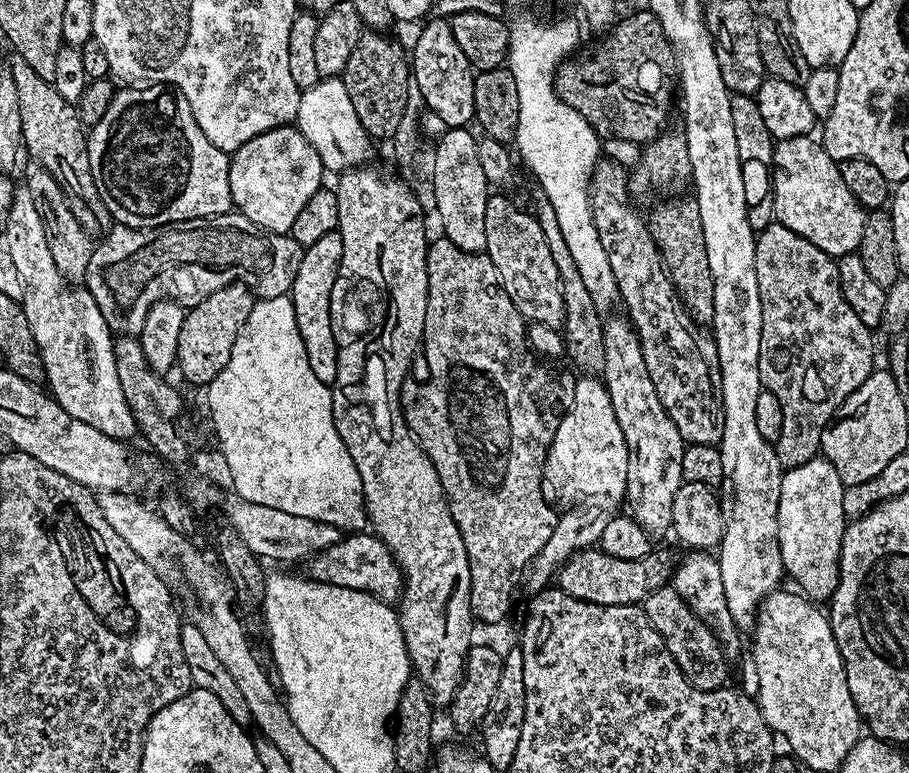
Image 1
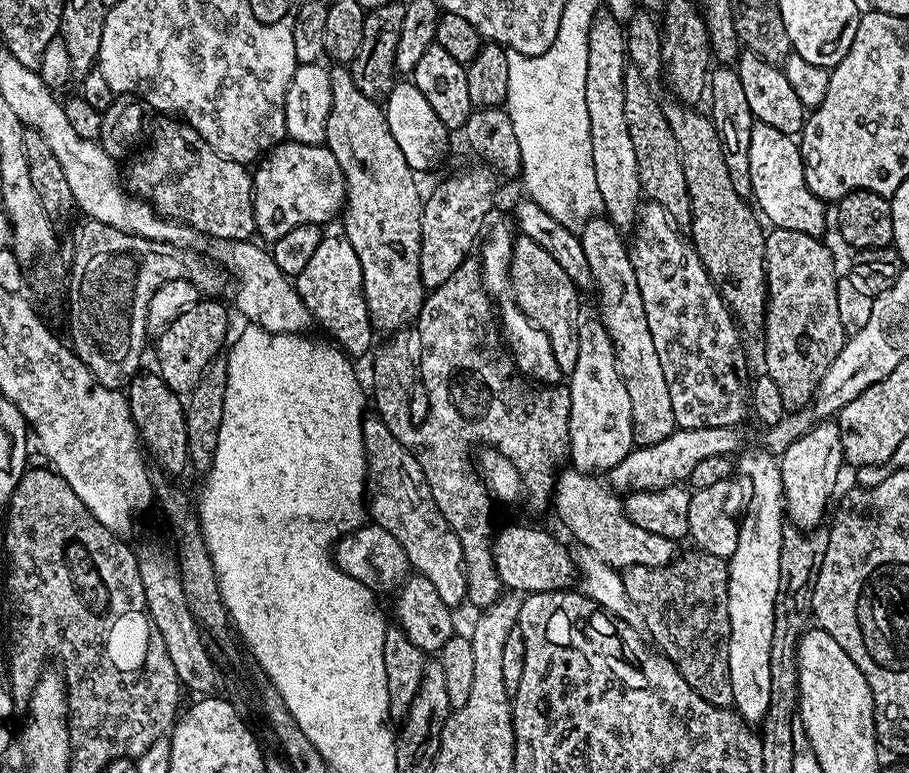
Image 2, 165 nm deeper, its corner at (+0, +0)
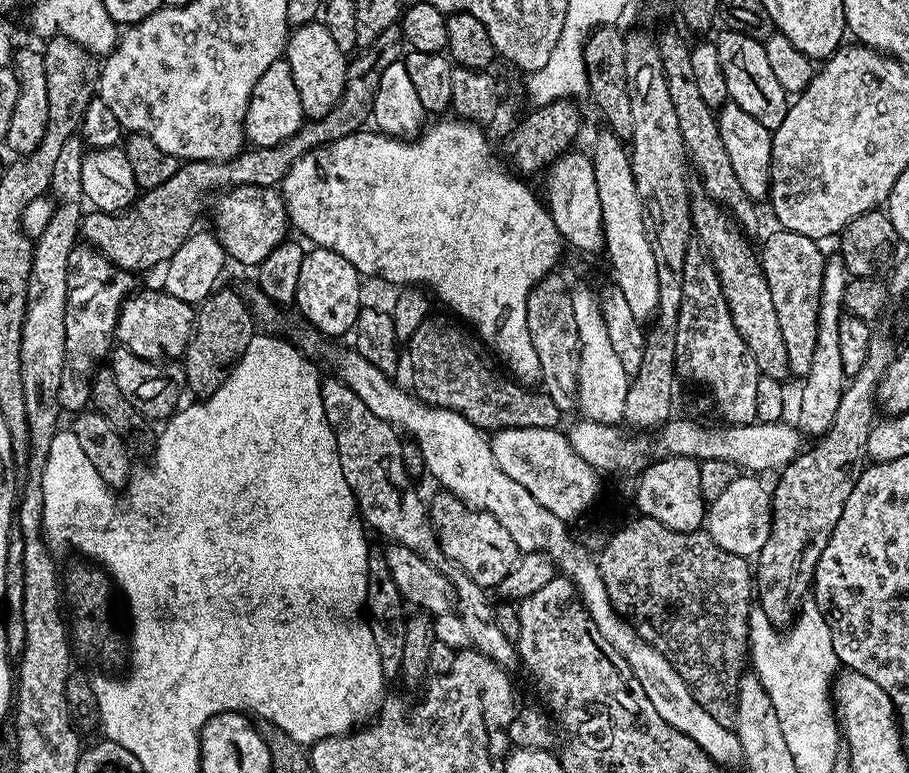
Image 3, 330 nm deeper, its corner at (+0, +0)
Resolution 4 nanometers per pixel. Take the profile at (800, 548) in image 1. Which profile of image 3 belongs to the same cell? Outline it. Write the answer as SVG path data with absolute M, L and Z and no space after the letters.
M828 258L824 262L822 278L822 298L818 314L818 342L814 350L814 362L810 362L808 375L803 377L804 389L800 392L801 433L812 435L812 438L823 437L832 428L834 414L838 414L838 402L846 387L846 377L842 366L842 354L838 351L838 322L846 311L846 293L850 288L850 277L844 268L844 261L839 258Z

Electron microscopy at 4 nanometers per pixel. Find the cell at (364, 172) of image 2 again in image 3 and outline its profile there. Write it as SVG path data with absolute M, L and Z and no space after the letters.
M322 22L295 29L286 41L286 59L294 74L294 84L302 98L302 110L309 121L321 120L342 98L348 85L349 57L338 50L330 30Z

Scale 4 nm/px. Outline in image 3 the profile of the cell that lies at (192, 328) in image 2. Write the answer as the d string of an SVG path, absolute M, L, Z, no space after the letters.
M163 290L138 292L129 295L120 307L120 317L116 323L116 340L123 347L138 354L138 358L161 362L179 361L188 349L192 333L196 330L197 309Z

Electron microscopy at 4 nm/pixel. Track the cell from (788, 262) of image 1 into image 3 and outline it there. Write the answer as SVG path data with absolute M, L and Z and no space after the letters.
M776 230L765 242L764 253L761 251L758 256L778 312L779 329L782 330L783 341L786 342L789 370L797 378L808 375L818 342L818 314L826 259L825 253L820 253L820 248L821 245L806 238L806 234Z

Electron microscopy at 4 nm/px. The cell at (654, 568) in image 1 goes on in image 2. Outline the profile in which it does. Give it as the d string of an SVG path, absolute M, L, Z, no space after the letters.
M512 524L495 533L492 545L492 562L501 585L516 594L558 592L569 587L574 580L574 556L568 553L554 537L540 528L527 528Z

